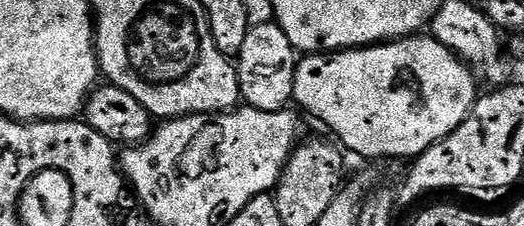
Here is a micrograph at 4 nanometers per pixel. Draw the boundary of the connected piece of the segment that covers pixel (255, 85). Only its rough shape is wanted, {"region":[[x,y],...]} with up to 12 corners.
{"region":[[276,22],[253,25],[236,62],[241,99],[293,101],[298,53]]}

